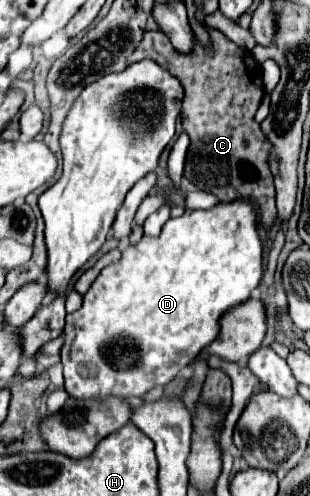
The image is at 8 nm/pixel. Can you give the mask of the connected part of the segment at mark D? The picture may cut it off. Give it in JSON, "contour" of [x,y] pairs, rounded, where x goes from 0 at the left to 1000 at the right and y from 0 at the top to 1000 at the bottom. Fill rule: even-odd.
{"contour":[[[761,401],[761,405],[742,405],[742,409],[703,409],[677,421],[632,421],[632,425],[613,425],[606,433],[594,429],[587,438],[561,438],[561,442],[548,438],[535,446],[535,454],[523,458],[510,478],[458,474],[458,482],[439,494],[413,494],[394,506],[387,526],[335,538],[323,546],[316,563],[284,583],[284,591],[271,595],[271,615],[252,627],[213,635],[213,663],[206,663],[213,683],[206,683],[206,700],[200,700],[200,736],[206,736],[213,788],[245,804],[329,804],[329,800],[348,800],[348,796],[368,796],[368,800],[406,800],[406,796],[465,800],[484,784],[529,780],[594,740],[606,740],[658,700],[671,700],[703,679],[710,639],[729,627],[742,627],[761,611],[800,607],[806,591],[839,575],[839,563],[845,563],[845,486],[839,486],[839,470],[832,470],[826,421],[806,405]]]}

